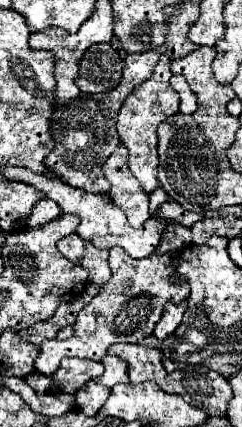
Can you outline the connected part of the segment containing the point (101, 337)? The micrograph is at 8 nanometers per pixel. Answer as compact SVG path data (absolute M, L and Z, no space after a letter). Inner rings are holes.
M120 247L110 251L110 279L100 287L100 293L78 313L74 323L74 335L66 341L48 339L40 347L40 359L36 359L36 371L42 375L52 375L64 357L86 357L100 361L114 343L140 343L152 335L154 325L162 317L162 307L168 301L180 303L188 297L188 283L178 283L170 275L176 271L180 253L170 255L150 255L144 259L132 259Z

